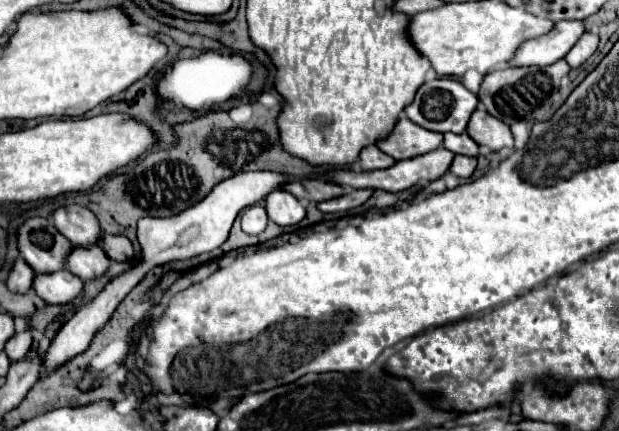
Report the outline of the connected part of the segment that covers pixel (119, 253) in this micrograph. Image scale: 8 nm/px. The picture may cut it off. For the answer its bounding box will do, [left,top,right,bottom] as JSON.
[104,236,134,262]

